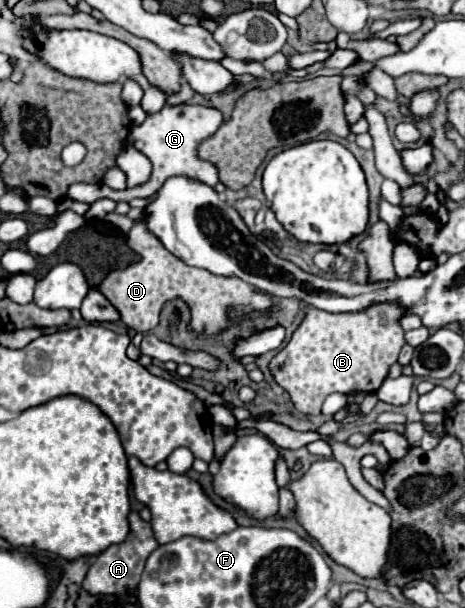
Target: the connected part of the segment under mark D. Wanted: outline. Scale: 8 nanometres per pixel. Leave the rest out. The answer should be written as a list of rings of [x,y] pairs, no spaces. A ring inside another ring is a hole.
[[[135,224],[126,234],[128,246],[140,256],[137,264],[131,264],[122,270],[113,270],[98,285],[98,290],[121,312],[121,320],[135,332],[149,332],[159,322],[159,312],[163,302],[177,296],[185,298],[193,310],[191,328],[197,332],[215,334],[227,328],[231,322],[239,320],[241,314],[251,310],[267,312],[271,300],[265,294],[255,292],[255,288],[237,276],[217,276],[209,270],[187,266],[181,258],[173,256],[157,236],[149,234],[143,224]]]

